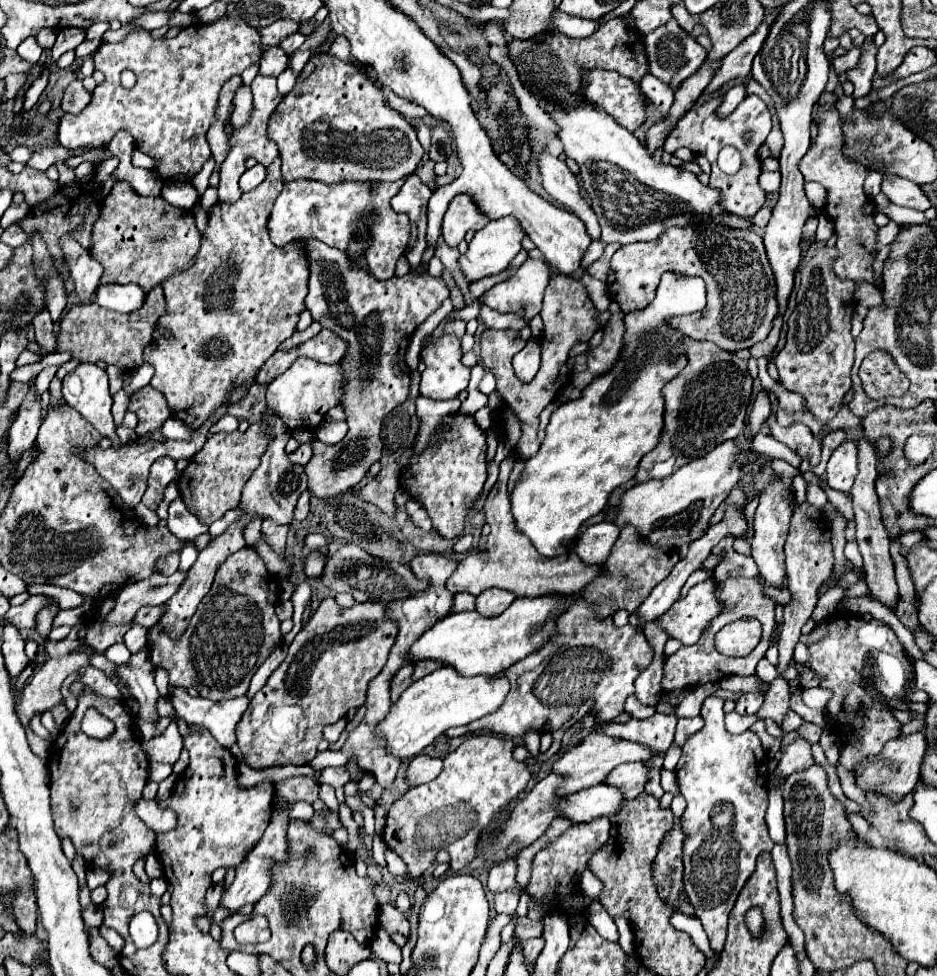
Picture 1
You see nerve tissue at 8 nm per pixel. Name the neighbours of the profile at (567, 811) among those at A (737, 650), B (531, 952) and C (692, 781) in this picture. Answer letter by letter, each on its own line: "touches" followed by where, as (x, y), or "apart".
A: apart
B: apart
C: apart

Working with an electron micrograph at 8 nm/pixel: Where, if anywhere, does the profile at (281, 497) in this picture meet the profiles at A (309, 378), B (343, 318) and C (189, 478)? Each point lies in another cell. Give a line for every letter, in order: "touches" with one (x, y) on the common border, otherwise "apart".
A: touches (279, 418)
B: touches (306, 476)
C: touches (257, 464)

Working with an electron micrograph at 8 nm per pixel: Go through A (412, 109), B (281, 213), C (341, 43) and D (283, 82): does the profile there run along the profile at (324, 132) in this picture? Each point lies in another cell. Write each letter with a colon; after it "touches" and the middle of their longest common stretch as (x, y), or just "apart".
A: touches (391, 106)
B: touches (343, 181)
C: touches (341, 59)
D: touches (293, 86)

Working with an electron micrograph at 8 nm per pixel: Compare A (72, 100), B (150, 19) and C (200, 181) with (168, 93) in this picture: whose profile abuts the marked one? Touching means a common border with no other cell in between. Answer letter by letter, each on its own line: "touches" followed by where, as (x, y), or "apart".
A: touches (82, 109)
B: touches (143, 28)
C: touches (202, 168)

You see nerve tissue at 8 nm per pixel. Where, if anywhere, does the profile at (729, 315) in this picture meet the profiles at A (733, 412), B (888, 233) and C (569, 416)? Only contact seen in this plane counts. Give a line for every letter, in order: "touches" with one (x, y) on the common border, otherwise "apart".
A: touches (710, 342)
B: apart
C: touches (681, 316)

